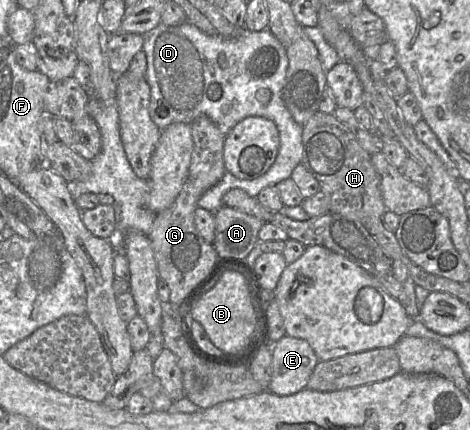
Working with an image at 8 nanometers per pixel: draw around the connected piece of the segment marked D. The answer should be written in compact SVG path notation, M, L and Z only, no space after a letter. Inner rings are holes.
M188 21L177 26L161 22L143 34L142 49L147 60L145 77L150 87L149 114L161 130L176 122L191 124L203 115L217 124L224 134L248 116L268 118L278 129L279 150L271 167L252 180L240 179L226 171L222 179L198 200L198 206L210 212L223 206L222 198L230 189L240 188L256 198L265 187L290 178L303 156L302 126L294 120L282 97L289 64L286 47L268 28L260 31L251 31L245 26L239 28L239 37L227 39L208 35ZM261 88L271 92L268 103L255 98L256 91Z

